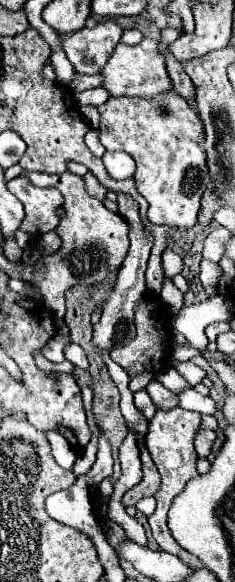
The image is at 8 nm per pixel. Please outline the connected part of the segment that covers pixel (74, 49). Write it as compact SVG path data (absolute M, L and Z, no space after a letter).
M104 20L94 28L82 28L74 34L66 34L62 38L62 46L76 72L98 74L114 46L120 42L120 36L122 28L112 20Z

